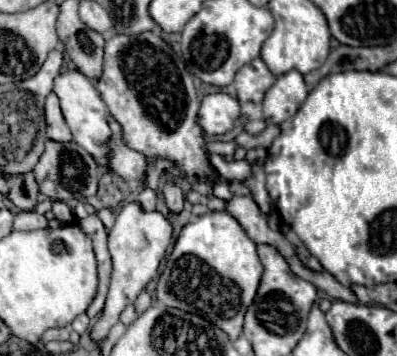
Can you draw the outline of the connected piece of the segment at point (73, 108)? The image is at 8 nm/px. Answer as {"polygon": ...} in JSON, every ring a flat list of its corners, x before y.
{"polygon":[[69,70,65,74,59,74,55,78,55,86,53,86,53,92,59,96,61,100,61,110,63,110,63,116,65,116,65,122,67,126,71,128,71,134,73,134,73,140,83,146,99,166,103,168,109,168,107,162,111,160,111,150,107,146,107,142,111,142,111,126,109,126,109,112,99,96,99,92,93,88,93,82,83,76,81,72,77,70]]}

